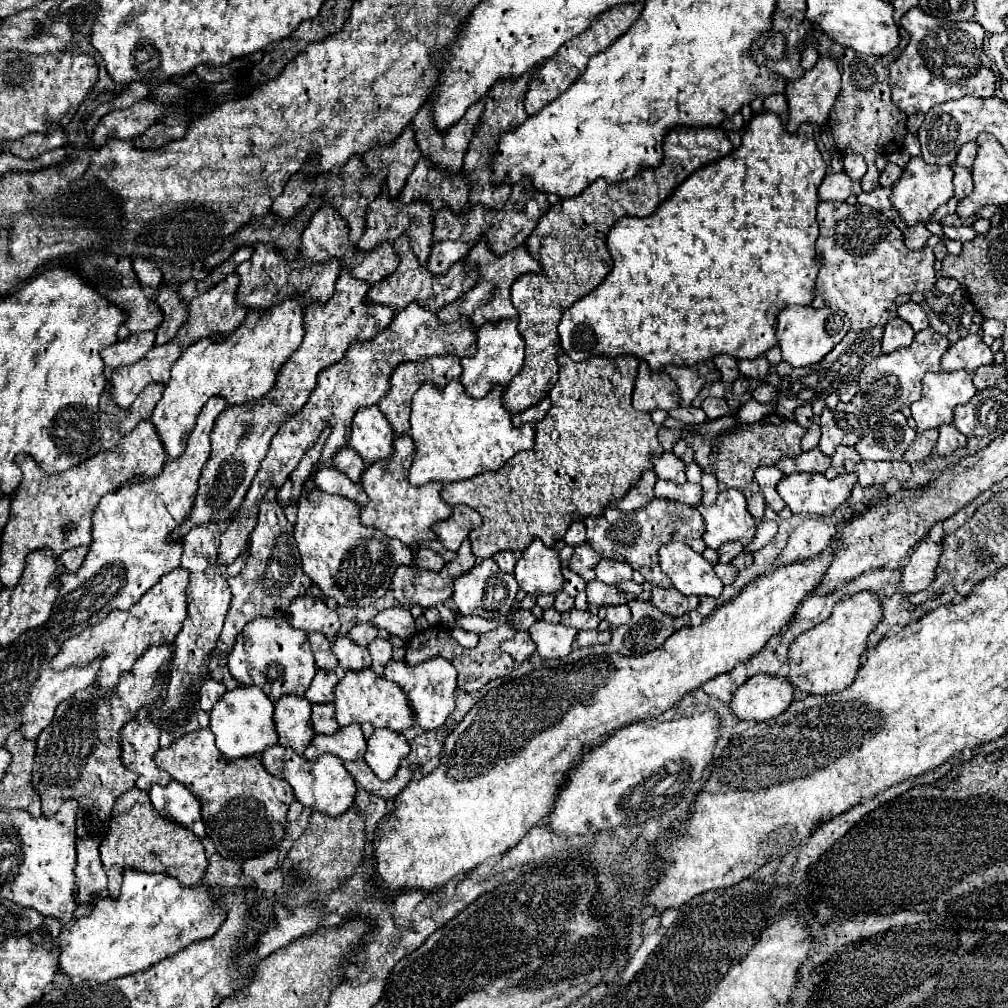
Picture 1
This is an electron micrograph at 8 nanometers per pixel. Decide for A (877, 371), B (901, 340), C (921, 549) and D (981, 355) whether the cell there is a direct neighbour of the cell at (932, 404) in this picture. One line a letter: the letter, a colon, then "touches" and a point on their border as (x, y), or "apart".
A: touches (921, 384)
B: apart
C: apart
D: touches (957, 370)

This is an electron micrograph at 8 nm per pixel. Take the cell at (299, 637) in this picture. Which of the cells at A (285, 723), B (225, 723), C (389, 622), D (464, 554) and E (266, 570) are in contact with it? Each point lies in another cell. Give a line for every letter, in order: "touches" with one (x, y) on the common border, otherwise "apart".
A: touches (288, 694)
B: touches (261, 690)
C: apart
D: apart
E: touches (253, 620)

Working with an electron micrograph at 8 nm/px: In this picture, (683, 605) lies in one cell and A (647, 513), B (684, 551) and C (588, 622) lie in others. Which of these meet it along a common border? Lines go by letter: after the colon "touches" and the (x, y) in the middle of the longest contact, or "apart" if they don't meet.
A: touches (662, 586)
B: touches (684, 594)
C: apart

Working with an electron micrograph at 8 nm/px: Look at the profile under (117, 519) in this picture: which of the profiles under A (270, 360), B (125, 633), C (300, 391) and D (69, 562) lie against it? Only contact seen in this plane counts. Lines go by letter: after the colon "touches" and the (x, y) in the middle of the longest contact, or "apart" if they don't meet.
A: touches (196, 420)
B: touches (122, 609)
C: touches (199, 477)
D: touches (80, 564)

